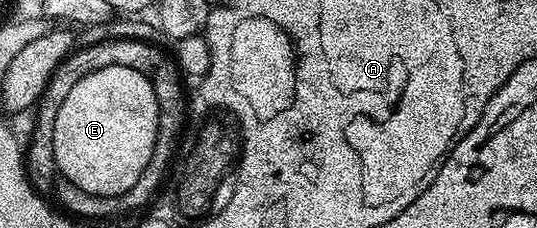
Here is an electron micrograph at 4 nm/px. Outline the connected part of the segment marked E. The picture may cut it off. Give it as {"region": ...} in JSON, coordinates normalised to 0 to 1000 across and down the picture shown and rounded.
{"region":[[[199,285],[138,364],[101,522],[101,697],[114,781],[184,864],[218,864],[272,750],[294,575],[287,382],[242,294]]]}

